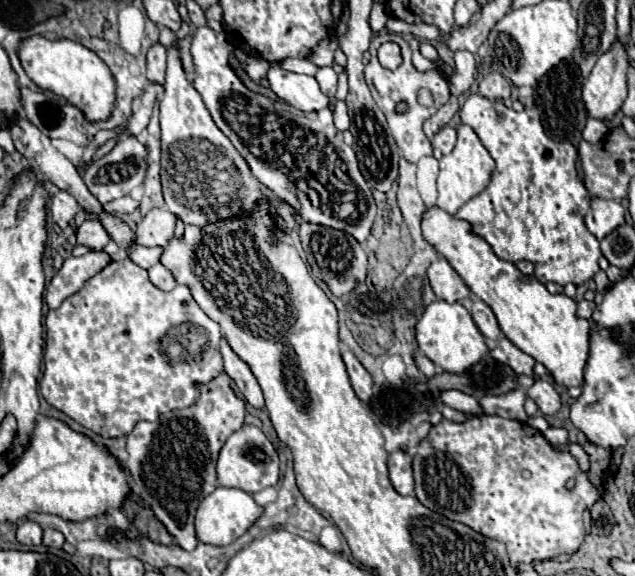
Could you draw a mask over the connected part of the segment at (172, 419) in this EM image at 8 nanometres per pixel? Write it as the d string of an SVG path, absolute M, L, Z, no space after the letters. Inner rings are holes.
M225 372L203 384L199 392L193 406L167 412L155 422L139 422L127 436L127 468L135 484L133 490L153 508L155 516L185 550L197 546L193 518L199 502L217 488L215 464L219 450L245 422L245 402L233 392L231 378Z

